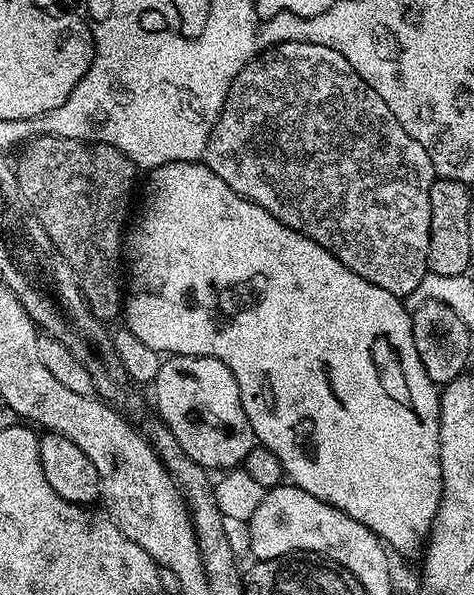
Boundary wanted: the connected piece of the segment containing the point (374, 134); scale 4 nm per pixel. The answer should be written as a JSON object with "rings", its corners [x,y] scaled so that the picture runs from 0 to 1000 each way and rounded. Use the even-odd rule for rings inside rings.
{"rings":[[[589,71],[582,77],[570,77],[568,82],[557,84],[525,108],[517,108],[517,114],[500,121],[483,148],[483,161],[441,229],[437,252],[428,257],[426,271],[443,286],[458,289],[458,296],[466,296],[466,303],[475,303],[475,309],[483,309],[492,323],[559,350],[576,363],[584,363],[593,376],[677,410],[677,417],[711,430],[711,437],[719,437],[728,450],[753,457],[762,471],[778,471],[778,477],[795,477],[795,484],[812,484],[812,491],[829,491],[829,497],[857,503],[859,494],[871,492],[890,477],[892,466],[903,466],[901,432],[905,430],[905,376],[909,375],[905,316],[918,308],[922,297],[914,276],[905,269],[905,255],[897,255],[897,249],[880,242],[880,235],[863,229],[854,215],[846,215],[846,202],[838,202],[838,195],[821,188],[821,175],[812,175],[812,168],[804,168],[804,161],[795,161],[795,155],[787,155],[787,148],[770,141],[762,128],[753,128],[745,108],[736,108],[736,101],[719,94],[719,87],[703,81],[686,81],[686,74]]]}

